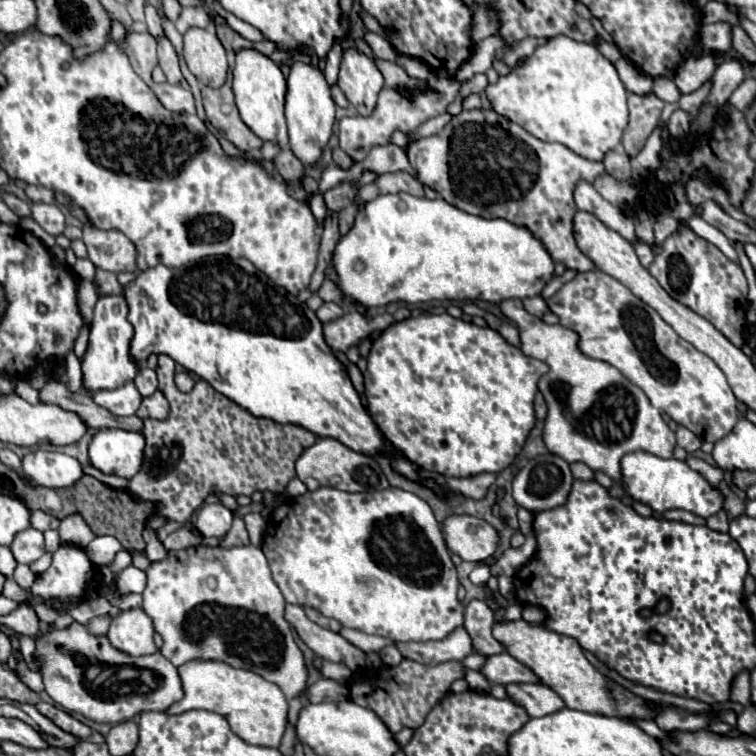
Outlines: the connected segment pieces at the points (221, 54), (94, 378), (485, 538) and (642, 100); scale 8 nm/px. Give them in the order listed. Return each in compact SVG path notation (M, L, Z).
M190 28L184 34L182 56L190 72L206 86L220 88L226 82L226 50L216 38L214 28Z
M102 294L94 308L90 342L82 362L84 386L90 390L98 388L118 388L124 382L132 382L138 374L138 362L132 362L130 344L132 344L132 324L128 322L128 302L120 294Z
M448 516L442 522L444 540L450 552L466 562L482 562L498 550L496 530L474 516Z
M630 94L628 106L630 106L630 122L624 132L622 142L624 142L626 152L630 156L634 156L636 152L642 150L646 138L656 128L664 102L660 98L656 98L654 94L648 94L648 96Z

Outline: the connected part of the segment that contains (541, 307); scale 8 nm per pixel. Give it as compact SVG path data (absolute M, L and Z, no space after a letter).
M542 296L524 298L524 308L526 308L530 314L538 316L538 318L542 318L542 316L548 312L548 304L546 304L546 300L544 300Z

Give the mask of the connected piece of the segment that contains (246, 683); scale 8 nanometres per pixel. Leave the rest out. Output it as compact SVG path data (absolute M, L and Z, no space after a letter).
M192 660L180 666L178 672L186 696L180 702L174 702L166 710L168 714L182 714L188 710L216 712L228 720L232 732L240 736L244 742L254 746L264 746L264 748L280 746L288 724L288 700L276 684L266 682L264 678L248 670L232 668L224 662Z

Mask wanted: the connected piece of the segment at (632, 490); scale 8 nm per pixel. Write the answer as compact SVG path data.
M636 452L622 458L622 482L626 494L634 500L648 504L654 512L666 512L672 508L688 510L702 518L708 518L724 508L724 494L714 488L700 472L692 470L686 462L676 458L656 458L648 452Z

